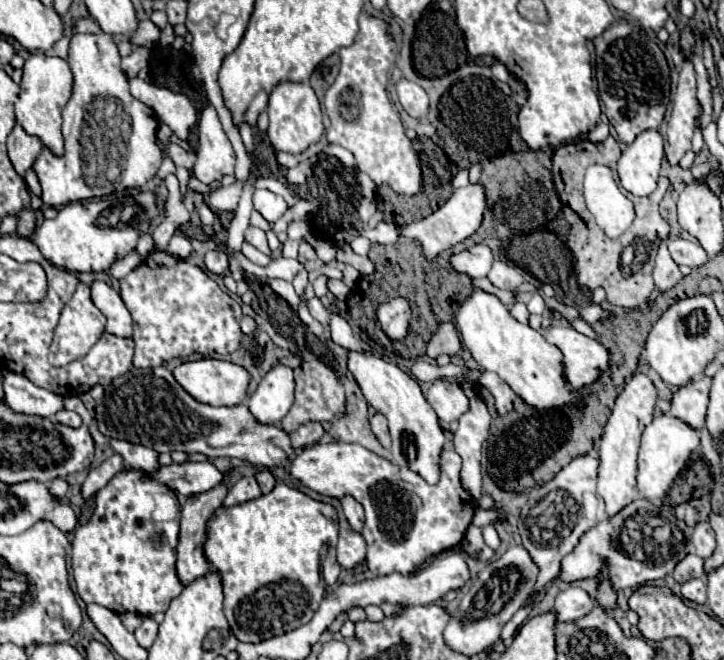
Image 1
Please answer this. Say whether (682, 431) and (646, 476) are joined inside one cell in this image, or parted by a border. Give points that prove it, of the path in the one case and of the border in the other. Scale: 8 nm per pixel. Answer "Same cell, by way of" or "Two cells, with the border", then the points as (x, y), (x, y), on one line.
Same cell, by way of (668, 457)

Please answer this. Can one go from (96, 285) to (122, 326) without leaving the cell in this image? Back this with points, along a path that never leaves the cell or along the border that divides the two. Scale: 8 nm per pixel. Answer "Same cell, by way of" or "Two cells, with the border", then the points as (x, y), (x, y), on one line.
Same cell, by way of (120, 321)

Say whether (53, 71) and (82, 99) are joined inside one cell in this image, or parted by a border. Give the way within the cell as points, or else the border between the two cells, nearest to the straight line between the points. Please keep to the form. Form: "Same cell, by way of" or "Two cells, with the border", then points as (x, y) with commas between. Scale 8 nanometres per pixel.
Two cells, with the border (44, 147), (47, 147), (55, 156), (64, 156), (62, 113), (67, 102), (71, 99), (74, 84), (74, 76), (66, 60)

